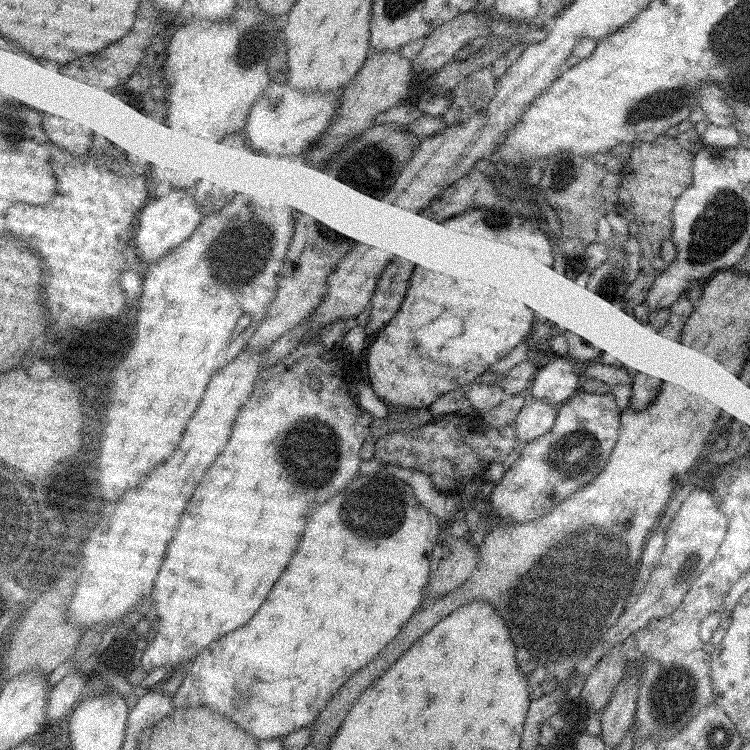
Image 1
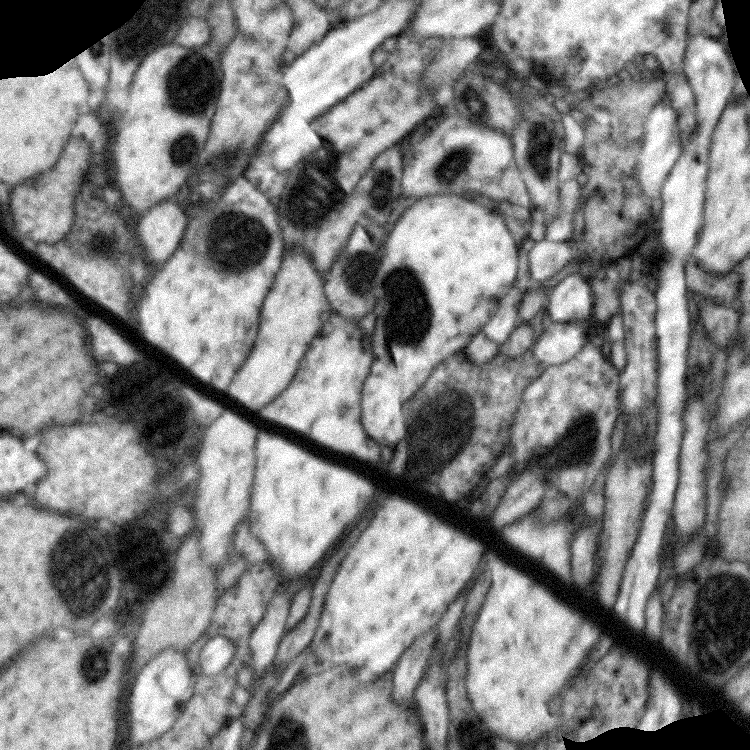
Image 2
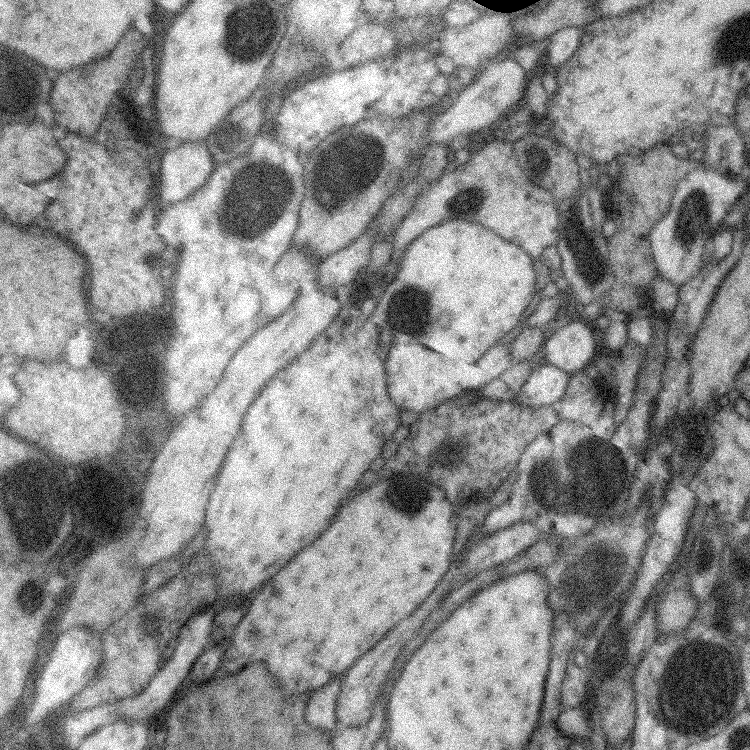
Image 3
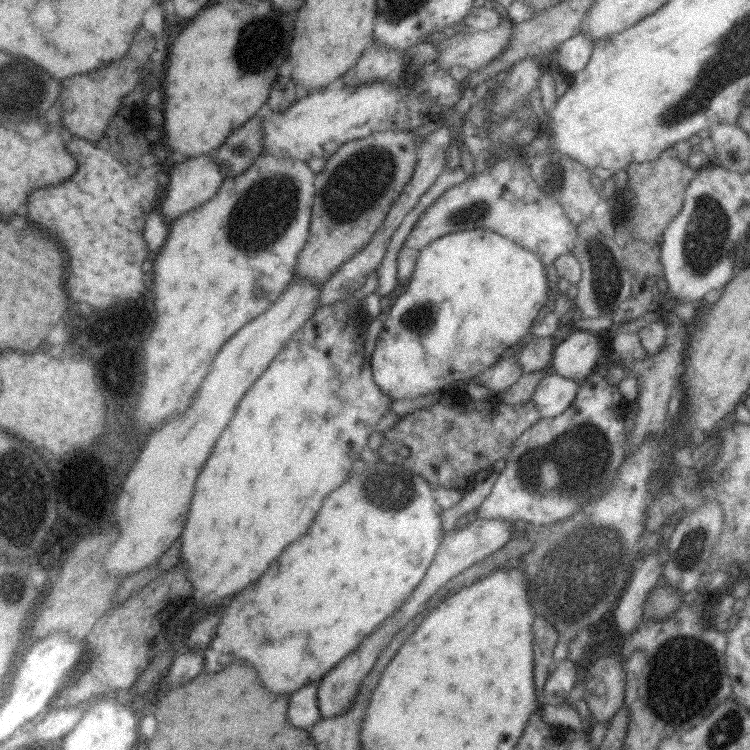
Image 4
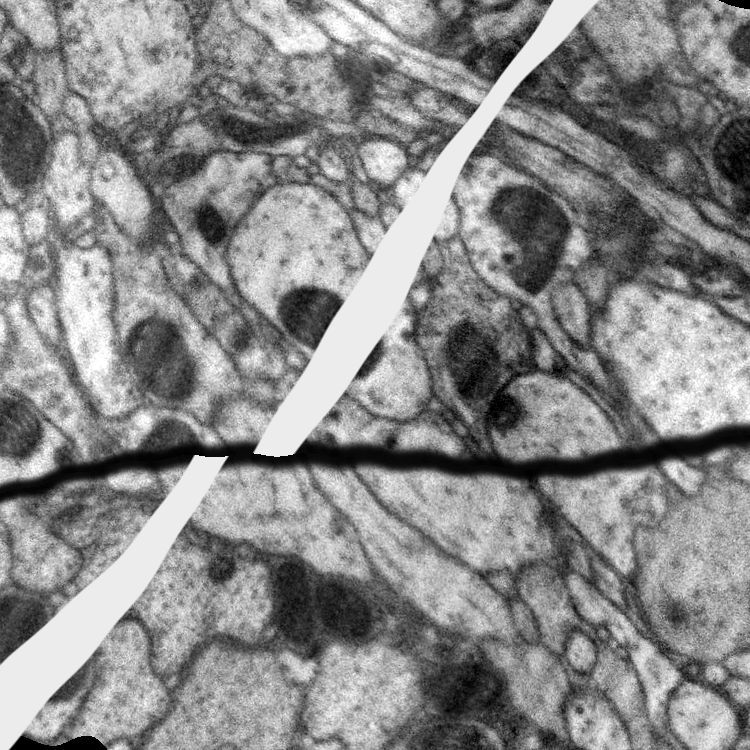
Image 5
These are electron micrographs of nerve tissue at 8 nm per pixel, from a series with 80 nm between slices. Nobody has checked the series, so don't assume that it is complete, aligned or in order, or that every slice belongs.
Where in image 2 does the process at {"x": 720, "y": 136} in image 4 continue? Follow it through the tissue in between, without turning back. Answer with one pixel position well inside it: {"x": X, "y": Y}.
{"x": 677, "y": 88}

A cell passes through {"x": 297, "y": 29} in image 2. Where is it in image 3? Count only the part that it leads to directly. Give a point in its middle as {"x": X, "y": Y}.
{"x": 371, "y": 40}

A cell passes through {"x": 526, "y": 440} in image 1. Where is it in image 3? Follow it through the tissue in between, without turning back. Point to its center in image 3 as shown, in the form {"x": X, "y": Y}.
{"x": 549, "y": 383}

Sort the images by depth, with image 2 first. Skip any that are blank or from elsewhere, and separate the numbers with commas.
2, 5, 3, 4, 1

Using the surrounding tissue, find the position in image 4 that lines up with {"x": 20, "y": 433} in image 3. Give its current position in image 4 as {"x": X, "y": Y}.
{"x": 6, "y": 426}

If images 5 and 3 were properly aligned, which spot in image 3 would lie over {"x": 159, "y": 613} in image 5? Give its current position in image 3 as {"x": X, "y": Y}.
{"x": 78, "y": 188}

